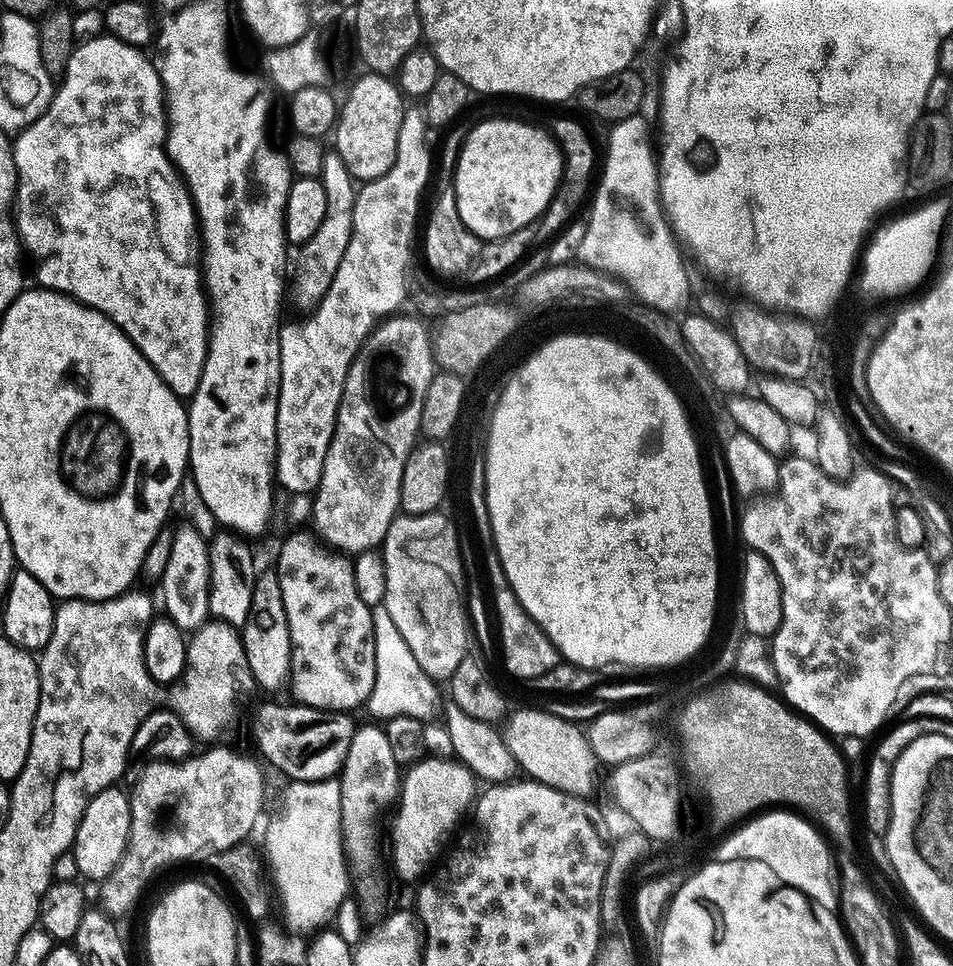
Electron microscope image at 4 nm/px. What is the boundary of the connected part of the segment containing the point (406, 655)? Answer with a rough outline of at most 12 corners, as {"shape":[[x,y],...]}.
{"shape":[[372,608],[376,677],[366,711],[380,722],[431,721],[437,681]]}

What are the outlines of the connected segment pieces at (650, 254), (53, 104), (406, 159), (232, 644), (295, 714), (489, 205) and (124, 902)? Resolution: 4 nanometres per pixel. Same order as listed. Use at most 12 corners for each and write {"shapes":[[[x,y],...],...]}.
{"shapes":[[[642,117],[611,125],[578,258],[671,315],[690,278]],[[77,43],[12,145],[35,283],[181,398],[210,309],[141,49]],[[430,125],[359,185],[319,306],[280,329],[276,480],[320,485],[348,368],[404,304]],[[240,632],[191,633],[166,708],[197,741],[235,730],[257,691]],[[264,704],[256,748],[289,781],[333,779],[358,724],[347,712]],[[484,120],[454,187],[481,241],[532,226],[564,172],[551,131]],[[224,746],[145,763],[99,885],[124,918],[156,872],[249,839],[264,772]]]}

